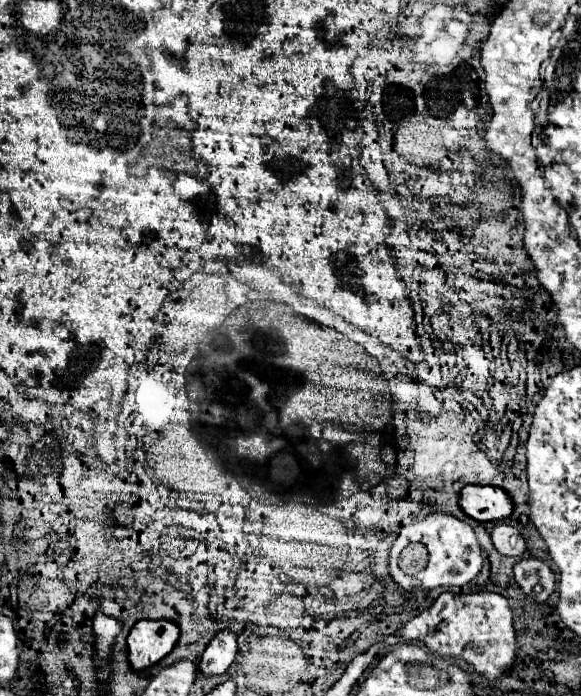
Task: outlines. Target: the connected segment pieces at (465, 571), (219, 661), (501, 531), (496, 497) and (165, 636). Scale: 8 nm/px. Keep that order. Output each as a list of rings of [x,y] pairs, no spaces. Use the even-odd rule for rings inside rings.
[[[442,511],[430,513],[420,523],[412,523],[412,525],[402,527],[402,531],[398,533],[398,539],[394,541],[394,545],[390,549],[390,559],[388,559],[390,575],[404,591],[410,591],[414,587],[422,587],[422,589],[454,587],[454,585],[462,587],[480,573],[482,561],[484,561],[482,559],[482,549],[480,549],[480,545],[476,541],[476,533],[474,533],[472,525],[468,525],[466,521],[462,521],[462,519],[458,519],[458,517],[450,515],[450,513],[442,513]],[[412,541],[424,543],[428,547],[428,553],[430,553],[430,561],[428,561],[426,569],[422,569],[418,575],[408,575],[398,565],[402,549]]]
[[[224,627],[216,631],[212,641],[208,643],[200,659],[200,671],[204,675],[220,675],[230,667],[236,653],[238,653],[238,633]]]
[[[506,523],[496,525],[492,531],[492,543],[500,555],[522,557],[526,553],[526,539],[518,533],[512,533],[510,529],[514,529],[514,527],[510,527]]]
[[[466,485],[460,491],[460,507],[476,521],[500,521],[512,515],[514,501],[500,487]]]
[[[170,619],[138,621],[128,635],[128,659],[132,669],[146,669],[168,655],[178,643],[180,627]]]

